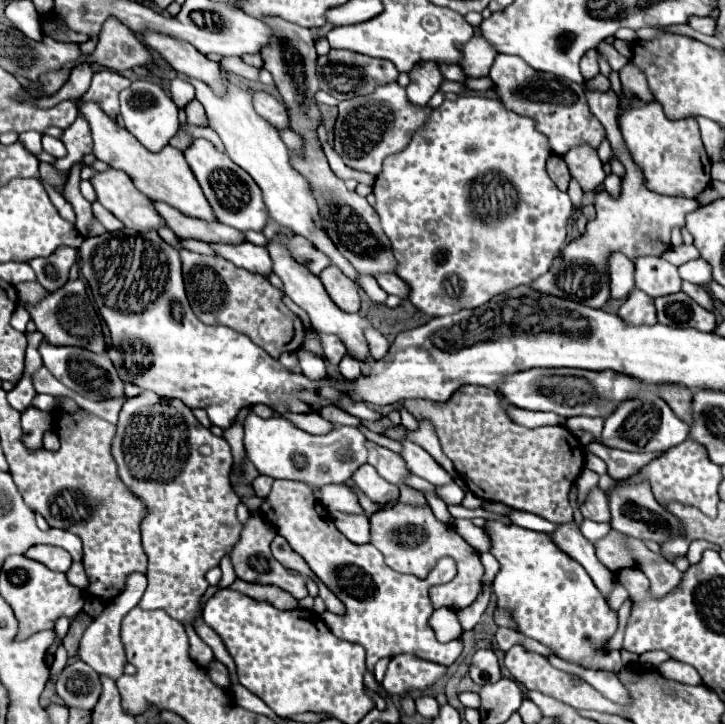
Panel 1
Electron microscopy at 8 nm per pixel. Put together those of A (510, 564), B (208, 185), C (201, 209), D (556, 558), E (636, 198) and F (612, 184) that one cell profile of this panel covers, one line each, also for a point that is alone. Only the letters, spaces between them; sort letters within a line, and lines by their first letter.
A D
B
C
E
F

